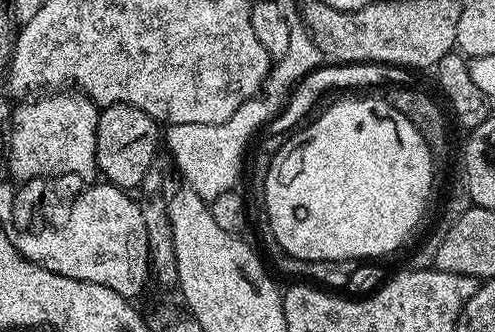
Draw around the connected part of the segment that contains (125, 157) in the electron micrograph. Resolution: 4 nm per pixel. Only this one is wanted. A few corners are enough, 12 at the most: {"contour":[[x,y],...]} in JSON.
{"contour":[[105,106],[96,127],[98,173],[141,186],[160,149],[160,125],[140,107]]}

